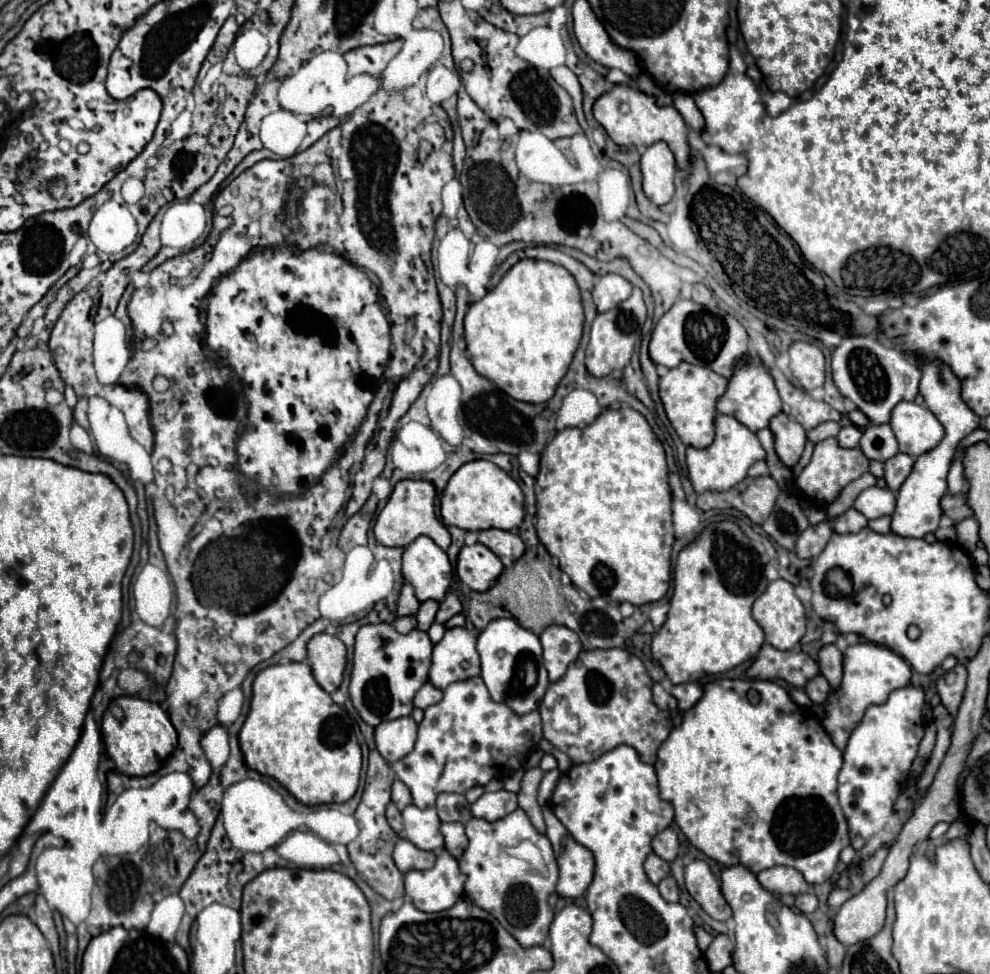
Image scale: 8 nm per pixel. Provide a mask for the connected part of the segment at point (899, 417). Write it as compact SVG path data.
M901 401L891 411L891 429L899 451L911 457L927 453L943 439L943 427L937 417L913 401Z

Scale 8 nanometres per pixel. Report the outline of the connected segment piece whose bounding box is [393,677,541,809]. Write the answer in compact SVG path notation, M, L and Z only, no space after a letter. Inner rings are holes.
M473 677L467 681L451 683L443 691L443 701L425 709L425 717L419 723L419 733L413 751L403 757L401 761L393 763L393 771L397 777L409 787L413 803L417 807L435 805L435 797L443 791L447 793L465 793L475 785L485 785L495 777L505 777L523 767L527 753L539 743L541 739L541 717L537 711L527 713L523 717L515 715L507 705L495 703L489 697L489 691L481 677Z

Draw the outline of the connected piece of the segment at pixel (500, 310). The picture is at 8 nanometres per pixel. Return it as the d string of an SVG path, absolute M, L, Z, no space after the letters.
M523 259L515 263L481 301L473 303L465 315L465 341L475 371L497 383L501 391L517 401L545 403L553 397L559 381L567 373L573 353L583 333L583 307L575 277L561 265L541 259Z

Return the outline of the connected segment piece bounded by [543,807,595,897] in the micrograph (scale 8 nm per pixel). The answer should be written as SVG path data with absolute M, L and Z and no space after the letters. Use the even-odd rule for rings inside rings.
M543 807L543 817L547 825L545 835L553 845L559 865L557 893L561 897L581 897L593 879L593 855L587 847L575 843L571 833L561 825L549 807Z

